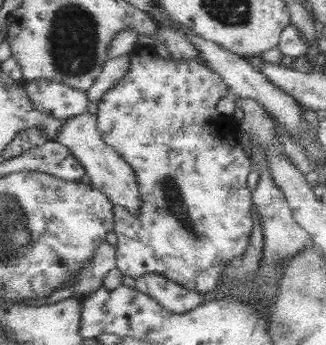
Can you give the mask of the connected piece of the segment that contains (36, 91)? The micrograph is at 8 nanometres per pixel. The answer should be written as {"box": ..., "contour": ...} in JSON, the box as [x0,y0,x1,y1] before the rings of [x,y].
{"box":[25,79,91,119],"contour":[[[35,79],[34,82],[26,82],[25,86],[31,102],[48,115],[69,119],[89,112],[89,101],[91,101],[89,91],[47,79]]]}

